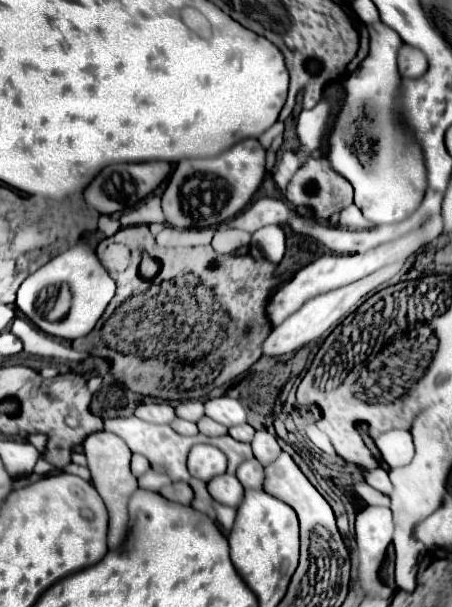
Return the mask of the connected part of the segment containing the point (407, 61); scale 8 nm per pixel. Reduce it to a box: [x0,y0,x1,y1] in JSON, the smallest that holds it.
[398,44,428,78]

